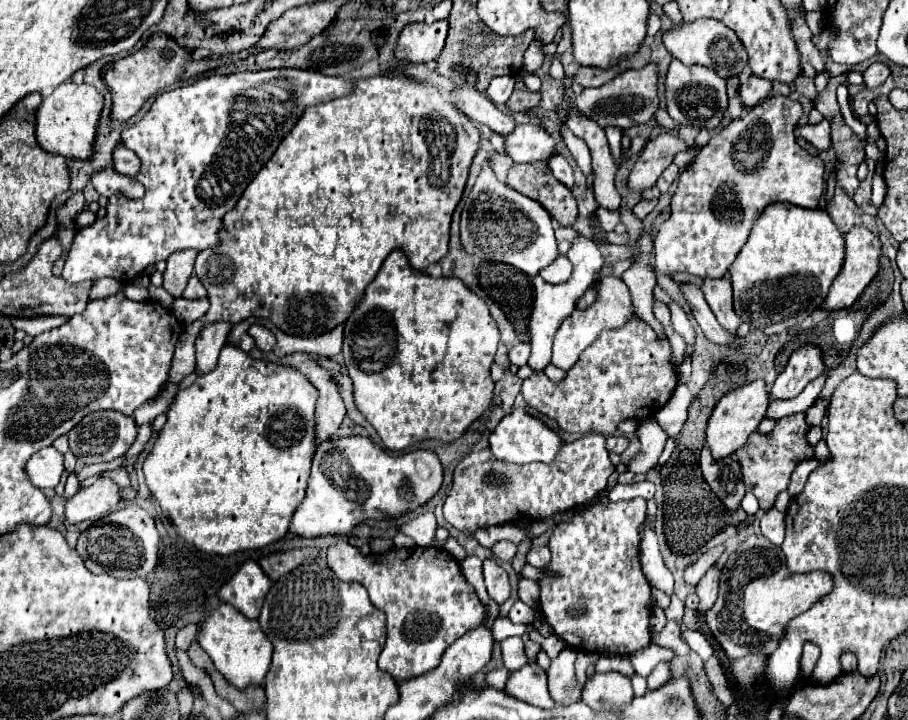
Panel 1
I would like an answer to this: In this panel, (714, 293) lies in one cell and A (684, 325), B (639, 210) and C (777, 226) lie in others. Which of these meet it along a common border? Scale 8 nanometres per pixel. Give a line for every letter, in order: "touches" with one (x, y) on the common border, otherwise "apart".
A: apart
B: apart
C: touches (732, 298)

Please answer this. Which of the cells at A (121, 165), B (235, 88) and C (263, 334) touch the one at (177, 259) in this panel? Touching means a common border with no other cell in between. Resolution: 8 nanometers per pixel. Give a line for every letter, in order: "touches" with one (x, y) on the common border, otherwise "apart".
A: apart
B: touches (182, 249)
C: apart

